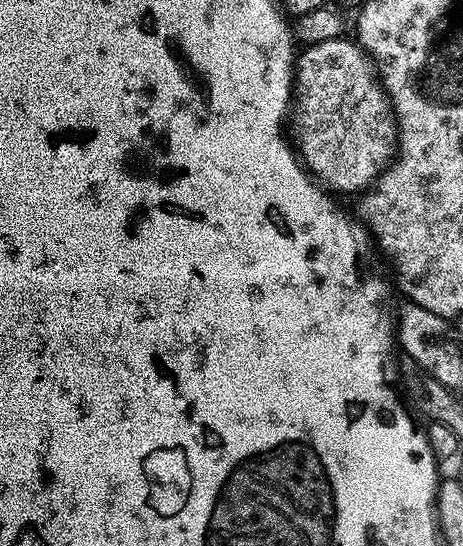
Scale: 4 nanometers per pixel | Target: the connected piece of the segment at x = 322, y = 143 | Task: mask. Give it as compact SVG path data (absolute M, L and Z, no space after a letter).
M347 36L326 39L322 43L307 46L297 56L294 100L290 106L290 137L304 168L323 188L336 195L356 193L364 188L367 190L381 171L388 168L398 144L392 107L378 80L372 58L355 40Z

